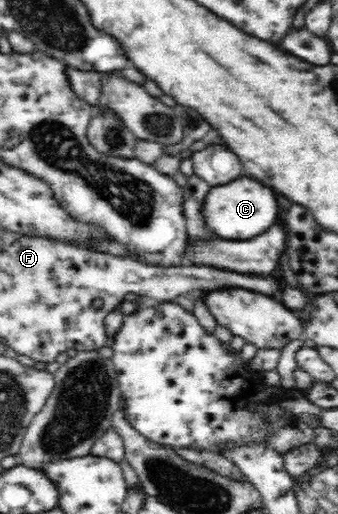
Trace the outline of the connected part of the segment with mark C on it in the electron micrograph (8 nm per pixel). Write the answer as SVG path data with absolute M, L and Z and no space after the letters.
M240 176L227 183L212 185L202 201L200 216L204 226L216 236L226 240L246 240L260 234L262 230L268 230L268 226L274 224L278 218L278 202L270 188L258 184L256 180Z

